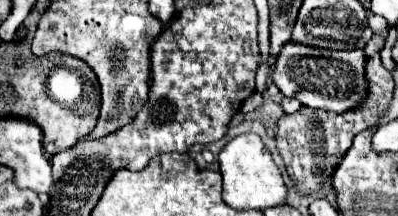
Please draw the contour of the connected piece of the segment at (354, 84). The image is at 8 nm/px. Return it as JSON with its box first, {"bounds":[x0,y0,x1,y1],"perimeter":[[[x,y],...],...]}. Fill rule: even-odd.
{"bounds":[272,41,366,113],"perimeter":[[[288,41],[280,49],[280,55],[276,57],[272,81],[282,91],[284,97],[294,97],[298,93],[298,101],[302,105],[308,105],[312,109],[328,109],[334,113],[342,113],[356,107],[366,97],[364,67],[366,67],[366,55],[362,49],[320,51],[314,47],[304,47],[302,43]]]}

